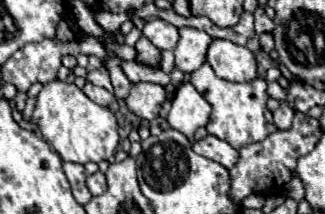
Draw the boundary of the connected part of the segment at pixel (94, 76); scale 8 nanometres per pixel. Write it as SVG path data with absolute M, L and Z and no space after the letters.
M98 68L98 70L88 72L86 80L92 82L94 86L102 86L102 88L106 88L108 92L112 92L112 82L110 82L110 76L108 76L108 70L106 70L106 68Z

